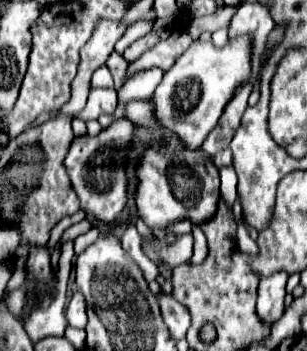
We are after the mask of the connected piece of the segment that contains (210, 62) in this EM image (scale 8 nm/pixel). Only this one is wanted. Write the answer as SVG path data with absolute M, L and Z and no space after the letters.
M233 38L223 48L215 48L213 42L195 40L177 62L165 72L161 84L153 92L155 116L163 130L177 134L181 144L189 150L197 150L207 134L219 122L223 114L223 106L235 94L235 86L247 80L251 72L251 54L249 54L249 38Z

